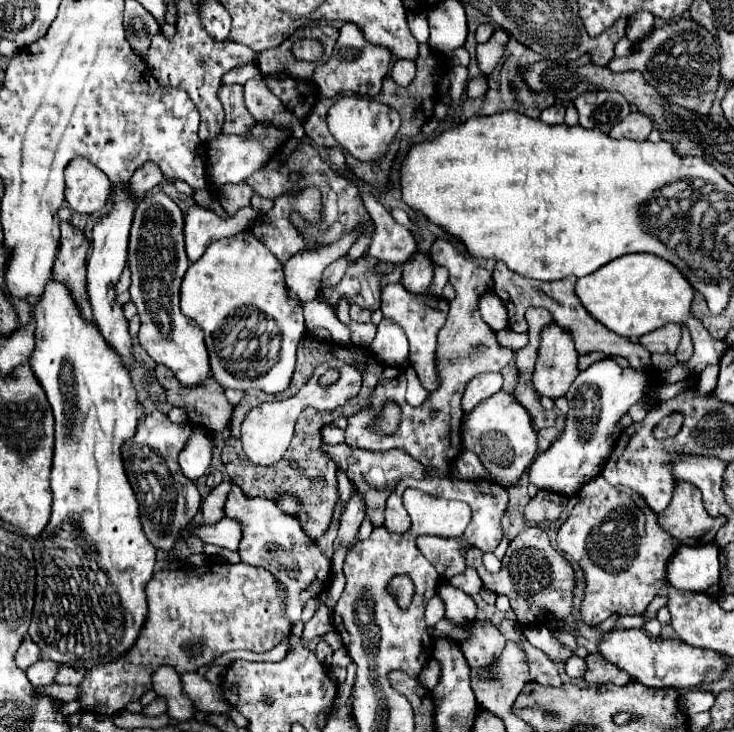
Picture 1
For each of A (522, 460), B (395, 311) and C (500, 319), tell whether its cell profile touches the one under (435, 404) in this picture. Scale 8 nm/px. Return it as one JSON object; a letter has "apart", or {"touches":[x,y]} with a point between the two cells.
{"A":{"touches":[460,432]},"B":{"touches":[437,349]},"C":{"touches":[480,312]}}

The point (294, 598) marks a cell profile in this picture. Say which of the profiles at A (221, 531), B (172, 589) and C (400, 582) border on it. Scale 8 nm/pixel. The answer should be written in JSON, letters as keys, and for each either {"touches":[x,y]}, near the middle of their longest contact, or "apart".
{"A":{"touches":[241,528]},"B":{"touches":[278,582]},"C":"apart"}

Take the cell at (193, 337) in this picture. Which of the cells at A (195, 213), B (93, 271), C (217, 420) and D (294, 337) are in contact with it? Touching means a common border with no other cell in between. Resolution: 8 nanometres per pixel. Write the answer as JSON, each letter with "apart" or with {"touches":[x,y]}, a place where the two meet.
{"A":{"touches":[183,238]},"B":{"touches":[129,233]},"C":{"touches":[190,387]},"D":{"touches":[194,321]}}

